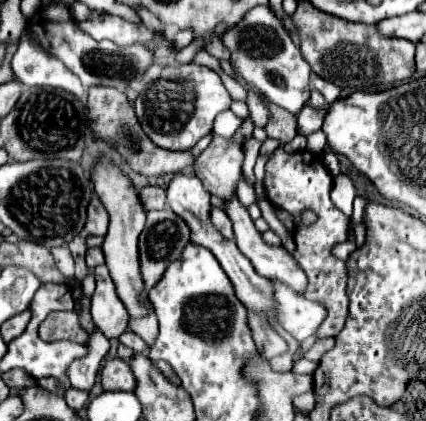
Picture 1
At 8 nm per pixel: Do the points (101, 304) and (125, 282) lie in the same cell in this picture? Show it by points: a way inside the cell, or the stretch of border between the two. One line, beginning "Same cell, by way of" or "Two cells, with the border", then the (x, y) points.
Two cells, with the border (105, 263), (114, 281), (116, 292), (124, 303), (131, 319)

